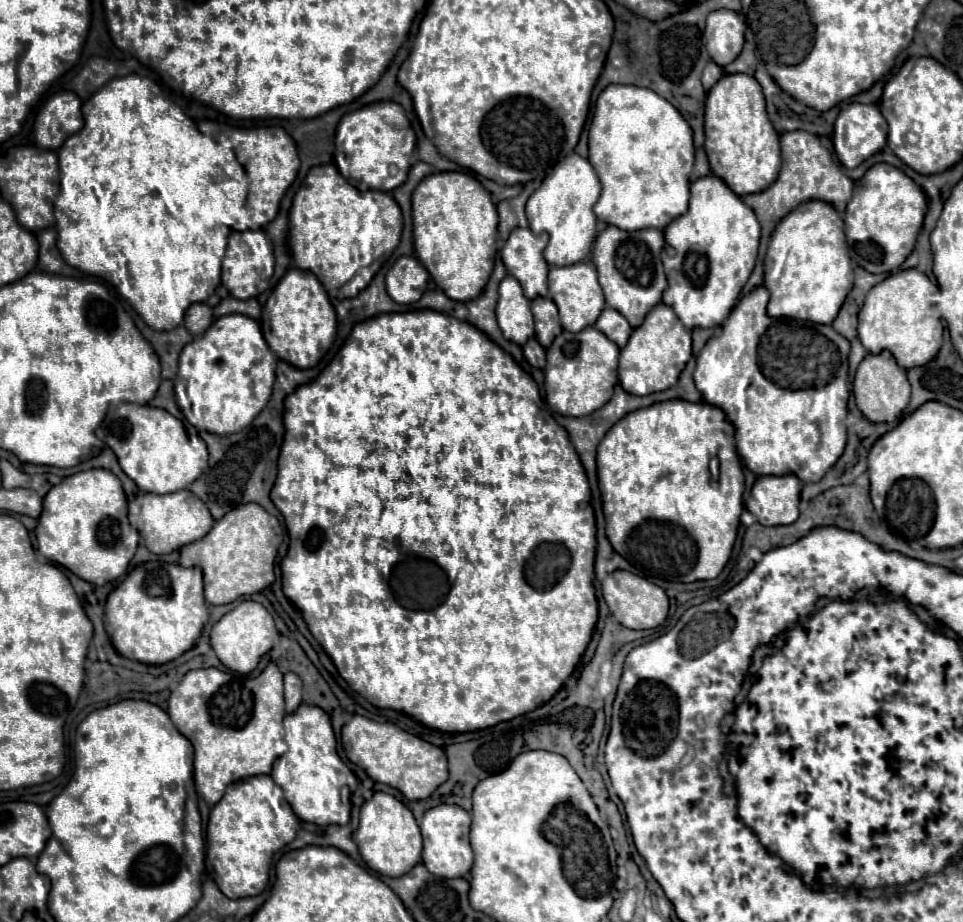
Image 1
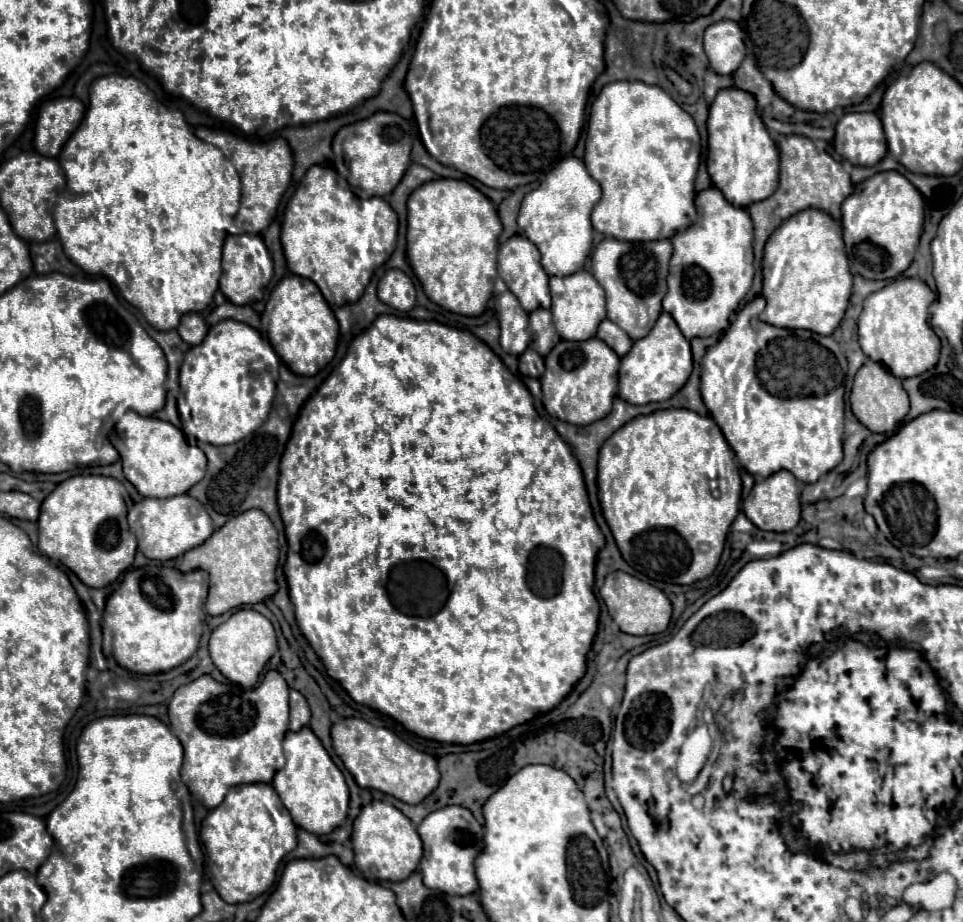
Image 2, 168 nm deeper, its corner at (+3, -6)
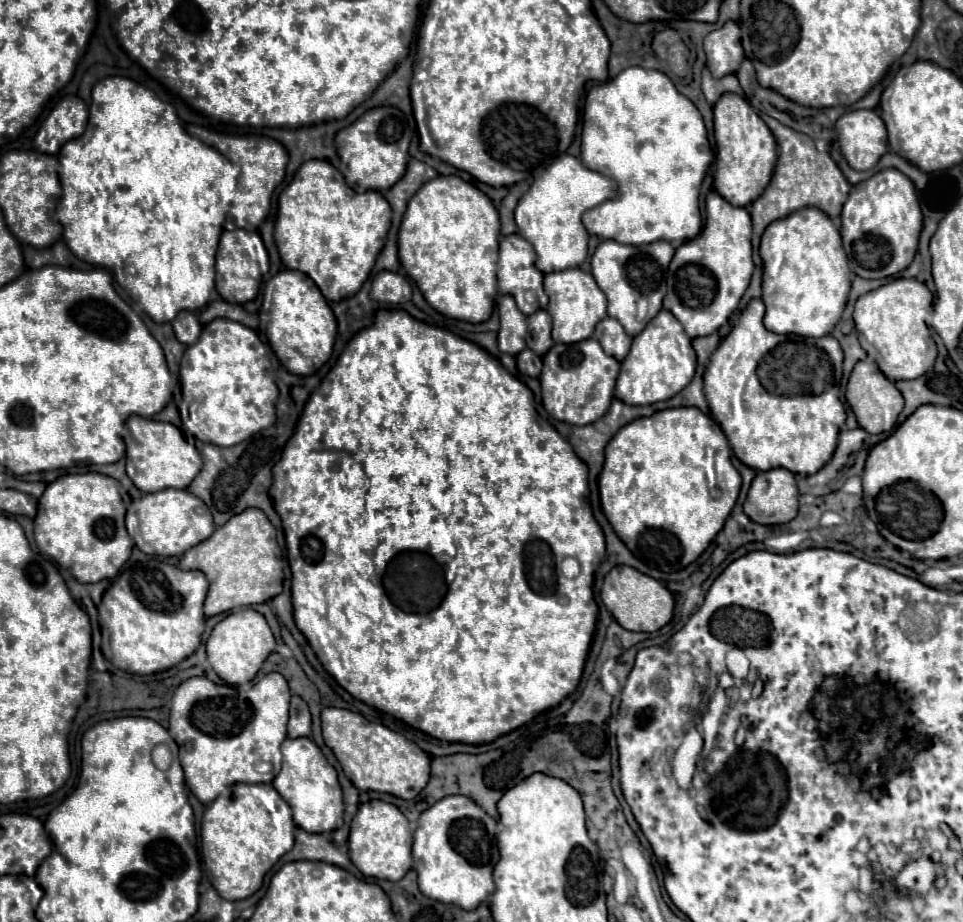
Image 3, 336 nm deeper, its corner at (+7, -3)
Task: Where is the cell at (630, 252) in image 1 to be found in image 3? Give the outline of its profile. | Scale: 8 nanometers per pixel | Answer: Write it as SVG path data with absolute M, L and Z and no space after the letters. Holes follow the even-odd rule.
M601 241L591 259L591 273L607 295L609 307L607 313L617 319L625 331L633 337L643 331L643 327L661 311L665 297L665 275L667 265L675 253L675 247L669 241L655 241L651 245L619 245L617 241Z

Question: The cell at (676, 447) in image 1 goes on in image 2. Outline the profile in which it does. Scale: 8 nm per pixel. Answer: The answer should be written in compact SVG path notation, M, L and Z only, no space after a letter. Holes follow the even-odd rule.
M669 408L669 410L657 410L657 412L647 414L647 416L637 416L635 420L627 422L601 446L601 450L599 450L599 476L597 476L599 502L603 508L603 516L611 528L611 534L615 538L615 544L617 544L623 560L633 570L637 570L641 576L645 576L649 580L659 580L659 582L669 582L669 584L693 584L697 580L709 578L721 560L731 522L739 514L739 500L741 500L741 478L739 476L733 460L733 450L727 446L719 426L709 416L701 416L701 414L697 414L693 410L685 410L685 408Z

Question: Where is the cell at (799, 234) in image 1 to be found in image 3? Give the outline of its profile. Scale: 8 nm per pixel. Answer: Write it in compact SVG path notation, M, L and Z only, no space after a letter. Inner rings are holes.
M807 207L787 215L785 219L773 221L761 237L759 253L763 259L763 301L767 307L763 323L767 329L773 333L795 333L799 337L829 335L845 309L851 289L849 261L841 245L839 229L831 223L831 219L821 209Z

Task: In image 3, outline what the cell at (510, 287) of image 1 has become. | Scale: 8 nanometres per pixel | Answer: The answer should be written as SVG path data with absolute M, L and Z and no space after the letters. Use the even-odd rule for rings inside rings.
M501 295L497 301L501 329L499 329L499 349L501 353L517 355L525 349L527 337L527 315L523 315L511 295Z

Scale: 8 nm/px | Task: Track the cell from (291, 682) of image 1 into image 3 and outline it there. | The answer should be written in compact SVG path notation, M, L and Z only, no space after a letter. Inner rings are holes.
M293 695L291 711L289 711L289 737L311 737L311 713L307 703Z

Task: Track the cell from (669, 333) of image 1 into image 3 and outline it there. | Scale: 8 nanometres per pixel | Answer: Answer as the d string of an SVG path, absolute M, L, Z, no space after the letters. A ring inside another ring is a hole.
M663 309L637 337L633 337L631 351L621 363L615 397L627 405L651 405L657 401L667 401L691 383L695 367L697 355L691 347L691 339L679 321L675 321L675 317Z

